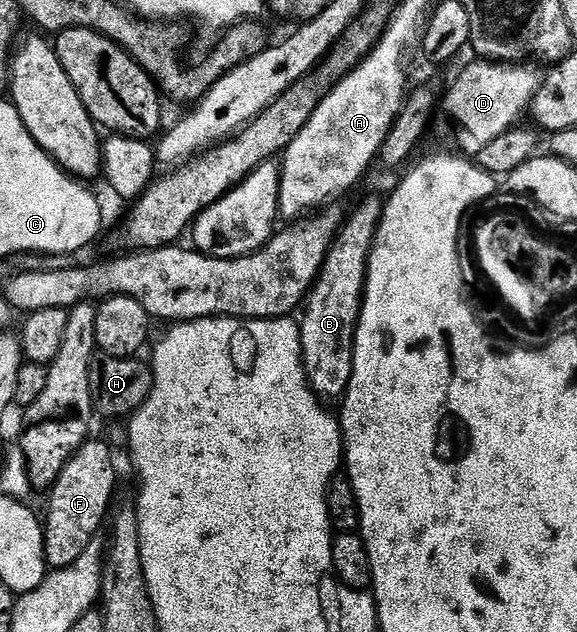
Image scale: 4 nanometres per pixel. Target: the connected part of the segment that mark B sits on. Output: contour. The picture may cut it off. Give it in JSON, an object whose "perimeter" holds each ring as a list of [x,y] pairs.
{"perimeter":[[[367,199],[346,218],[338,236],[326,255],[323,266],[309,291],[300,318],[302,363],[307,382],[322,400],[340,400],[352,378],[352,355],[356,324],[363,306],[363,291],[367,281],[368,257],[379,230],[384,202]]]}

